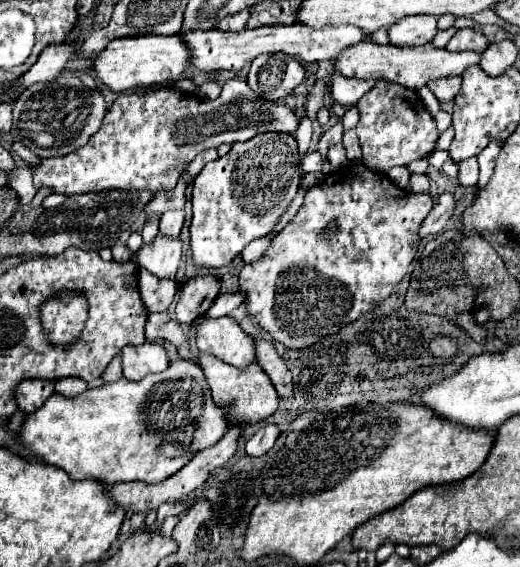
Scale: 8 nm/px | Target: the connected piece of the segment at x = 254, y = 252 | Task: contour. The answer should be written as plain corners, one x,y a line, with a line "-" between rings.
261,237
259,241
253,241
251,245
247,245
247,249
243,249
243,261
245,263
257,261
267,251
267,245
271,245
269,237

